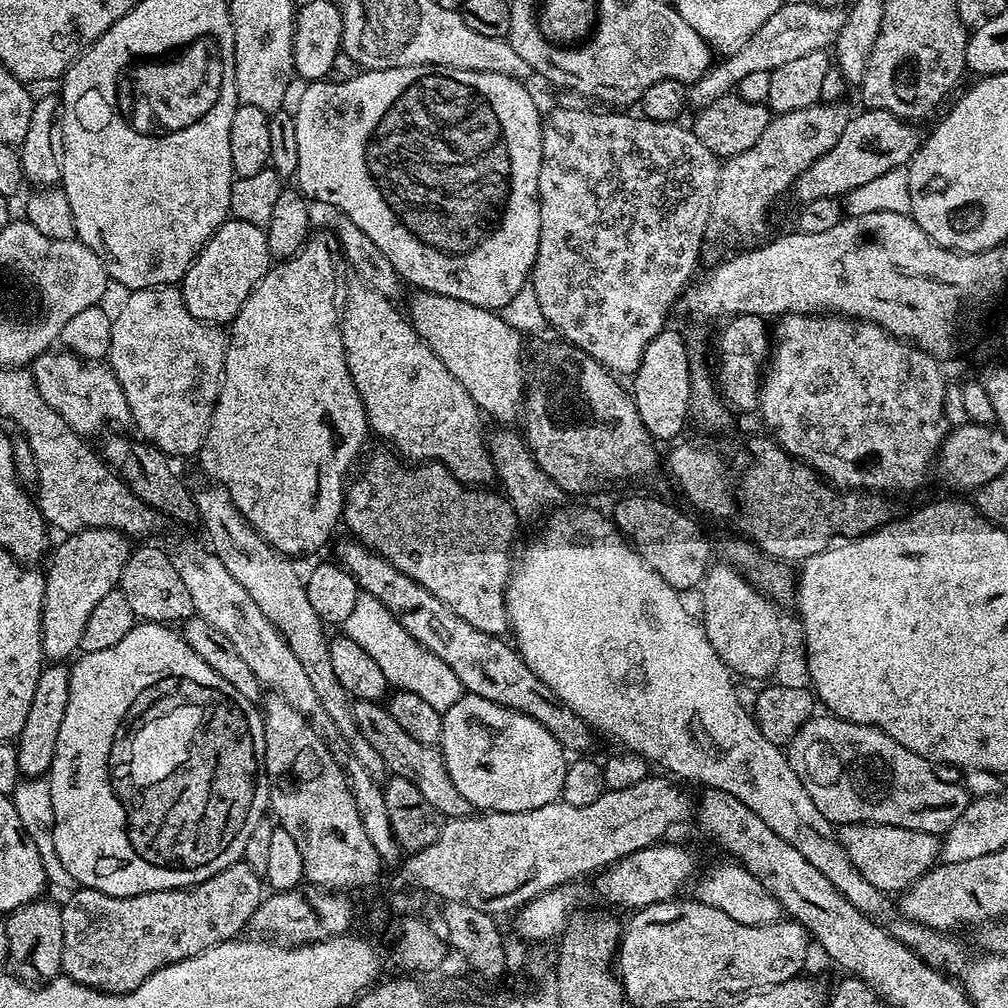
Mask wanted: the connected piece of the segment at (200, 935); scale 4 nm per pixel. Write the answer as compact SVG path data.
M237 862L230 866L226 866L226 870L222 870L210 878L206 878L206 882L192 885L191 888L167 888L166 890L147 892L146 894L138 894L137 896L111 896L110 894L102 894L93 888L77 887L75 891L69 895L72 897L66 902L63 901L60 910L62 914L61 973L67 976L68 979L78 982L82 986L90 986L99 992L109 992L110 994L126 994L127 992L133 992L134 990L138 990L138 986L142 986L142 982L146 982L146 978L150 978L150 974L162 970L167 964L173 964L179 960L185 960L186 958L194 958L198 954L202 954L208 948L218 946L227 940L237 939L237 937L243 933L240 931L242 931L243 928L247 929L249 925L251 925L254 910L258 910L258 906L265 895L266 888L262 883L262 876L256 873L251 866L245 862Z

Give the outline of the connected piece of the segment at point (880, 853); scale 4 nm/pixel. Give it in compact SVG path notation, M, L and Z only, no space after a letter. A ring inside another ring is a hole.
M845 824L839 829L840 845L846 850L850 862L878 890L899 894L935 868L940 860L940 836L918 830L906 830L902 826L881 824Z

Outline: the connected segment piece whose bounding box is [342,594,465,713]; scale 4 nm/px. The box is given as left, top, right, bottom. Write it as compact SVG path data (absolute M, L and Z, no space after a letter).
M361 595L359 602L354 606L350 618L342 625L343 635L358 642L374 662L378 662L378 667L382 669L382 674L386 674L389 685L393 689L418 694L418 698L423 698L434 706L434 710L444 713L458 702L460 696L465 695L462 682L458 682L458 674L442 662L433 652L428 652L417 642L409 632L401 626L398 618L386 606L382 606L372 596Z

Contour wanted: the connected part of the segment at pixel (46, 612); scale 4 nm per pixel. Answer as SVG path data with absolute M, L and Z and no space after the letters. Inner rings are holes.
M84 528L80 532L74 532L63 537L64 540L60 545L55 548L51 553L52 561L49 562L48 568L44 572L44 601L42 602L42 618L40 619L40 630L44 637L42 638L42 650L44 651L44 659L48 662L64 662L69 658L68 655L73 651L74 653L79 649L82 642L82 630L86 630L86 621L89 620L91 612L94 611L94 606L98 606L98 602L102 598L106 598L106 594L110 594L120 583L120 575L126 566L126 562L132 557L134 548L131 544L129 537L125 536L123 532L115 532L109 528Z

